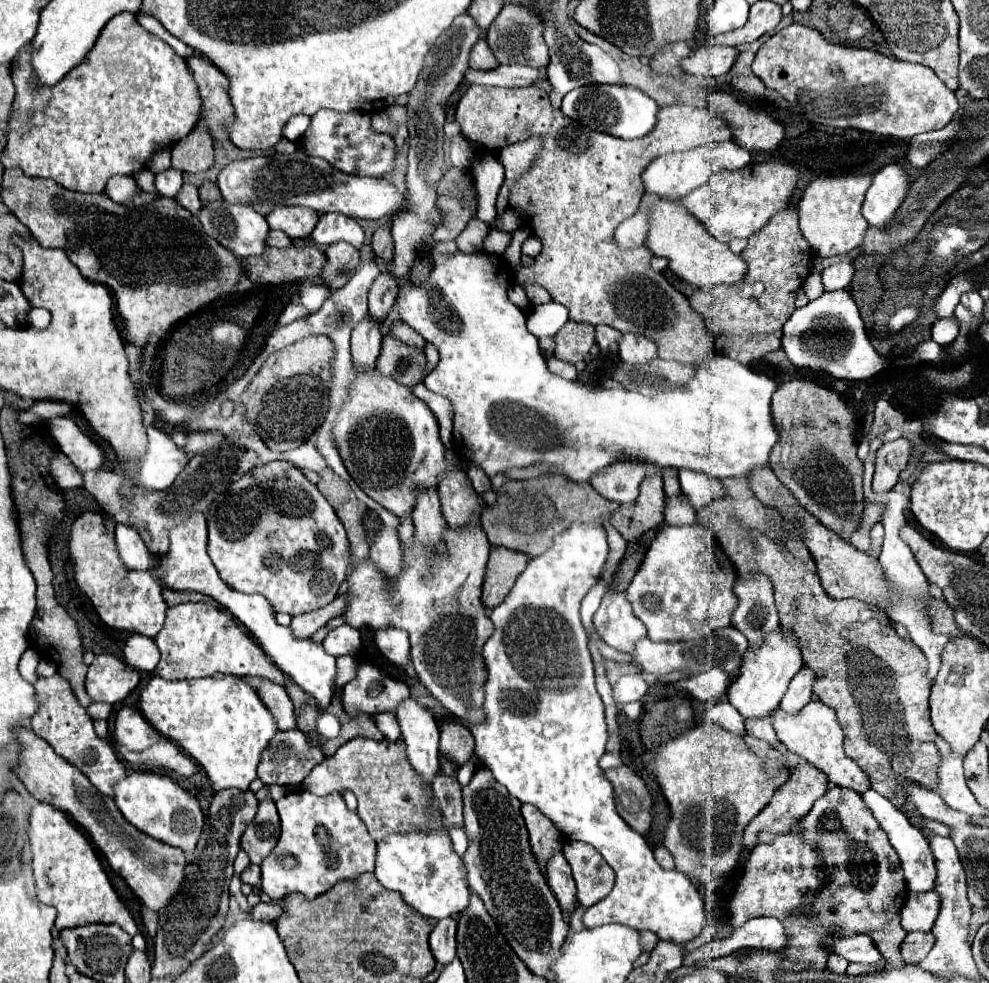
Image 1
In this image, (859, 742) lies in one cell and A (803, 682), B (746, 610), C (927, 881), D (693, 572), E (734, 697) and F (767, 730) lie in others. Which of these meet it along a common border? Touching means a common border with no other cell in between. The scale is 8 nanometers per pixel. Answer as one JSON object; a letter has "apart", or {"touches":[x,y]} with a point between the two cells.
{"A":{"touches":[813,678]},"B":{"touches":[773,592]},"C":{"touches":[882,795]},"D":{"touches":[735,568]},"E":{"touches":[795,643]},"F":"apart"}

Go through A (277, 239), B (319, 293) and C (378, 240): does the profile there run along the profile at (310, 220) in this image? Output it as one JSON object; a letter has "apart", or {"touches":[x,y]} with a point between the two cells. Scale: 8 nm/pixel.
{"A":{"touches":[282,232]},"B":"apart","C":"apart"}

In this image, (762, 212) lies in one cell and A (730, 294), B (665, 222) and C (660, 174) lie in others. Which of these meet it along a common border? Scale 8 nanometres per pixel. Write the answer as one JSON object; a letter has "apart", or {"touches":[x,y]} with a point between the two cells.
{"A":{"touches":[767,222]},"B":{"touches":[700,222]},"C":{"touches":[713,174]}}

